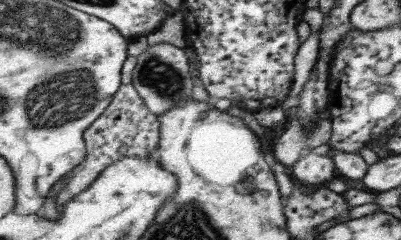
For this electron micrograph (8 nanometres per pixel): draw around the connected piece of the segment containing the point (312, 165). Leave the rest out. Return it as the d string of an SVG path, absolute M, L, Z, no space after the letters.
M310 152L293 165L293 177L301 181L309 189L325 185L326 182L338 175L332 152L317 155Z

